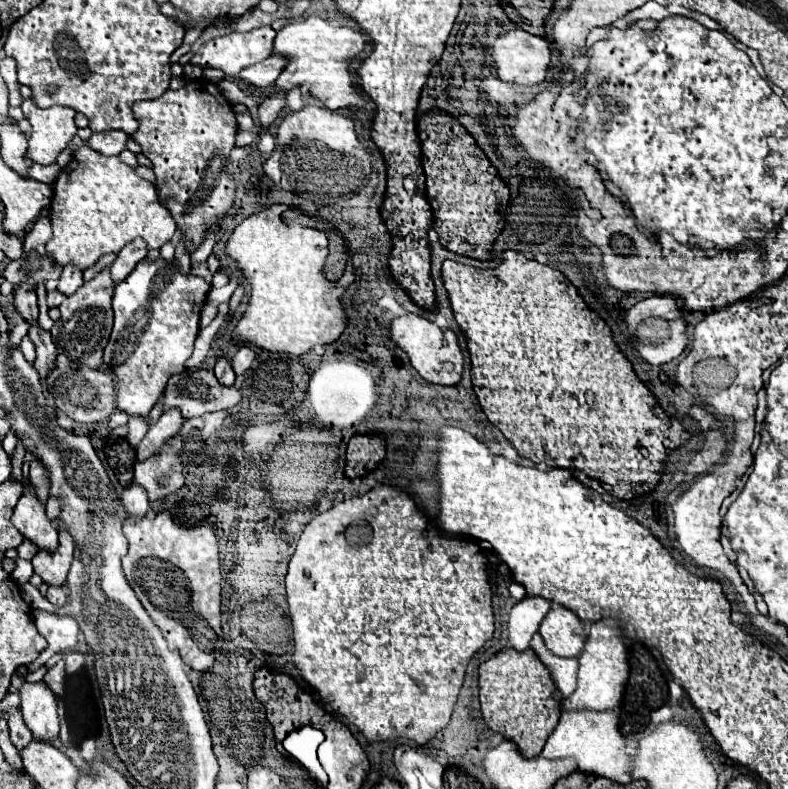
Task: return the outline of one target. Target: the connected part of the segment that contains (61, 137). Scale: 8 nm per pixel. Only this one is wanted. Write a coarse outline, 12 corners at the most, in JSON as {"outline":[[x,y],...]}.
{"outline":[[22,102],[26,156],[54,164],[76,134],[74,110]]}

